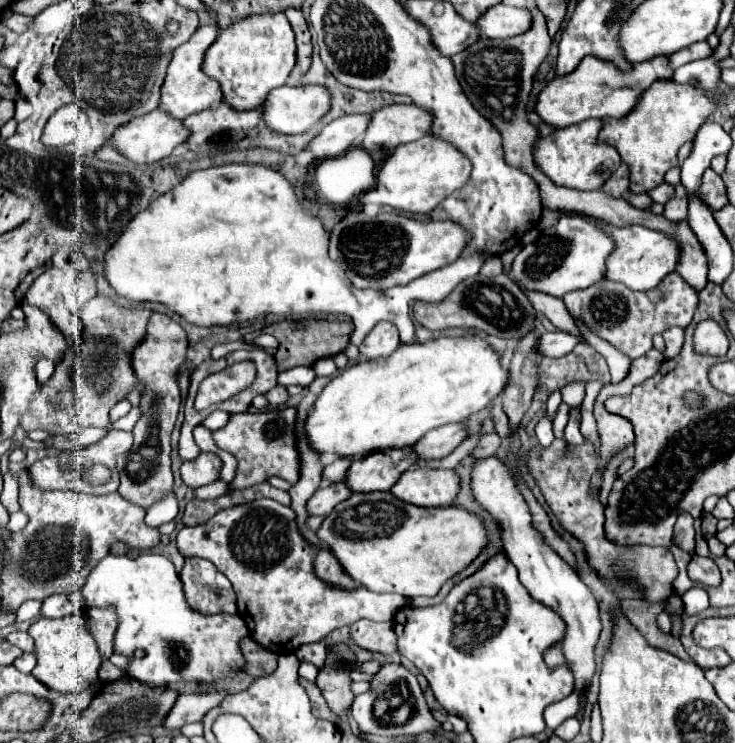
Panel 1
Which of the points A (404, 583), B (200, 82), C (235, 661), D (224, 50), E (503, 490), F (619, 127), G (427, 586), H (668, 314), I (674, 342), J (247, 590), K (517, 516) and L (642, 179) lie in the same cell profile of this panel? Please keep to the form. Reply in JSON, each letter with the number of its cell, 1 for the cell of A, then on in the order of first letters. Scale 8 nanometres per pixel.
{"A":1,"B":2,"C":3,"D":4,"E":5,"F":6,"G":1,"H":7,"I":8,"J":9,"K":5,"L":6}

